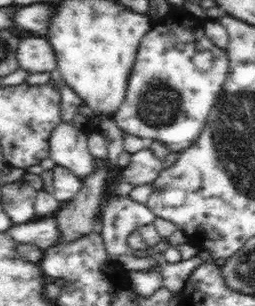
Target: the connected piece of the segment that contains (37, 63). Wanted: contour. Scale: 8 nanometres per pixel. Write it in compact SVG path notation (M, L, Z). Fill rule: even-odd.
M44 37L24 38L17 50L19 67L34 72L52 72L57 69L57 55L52 44Z

